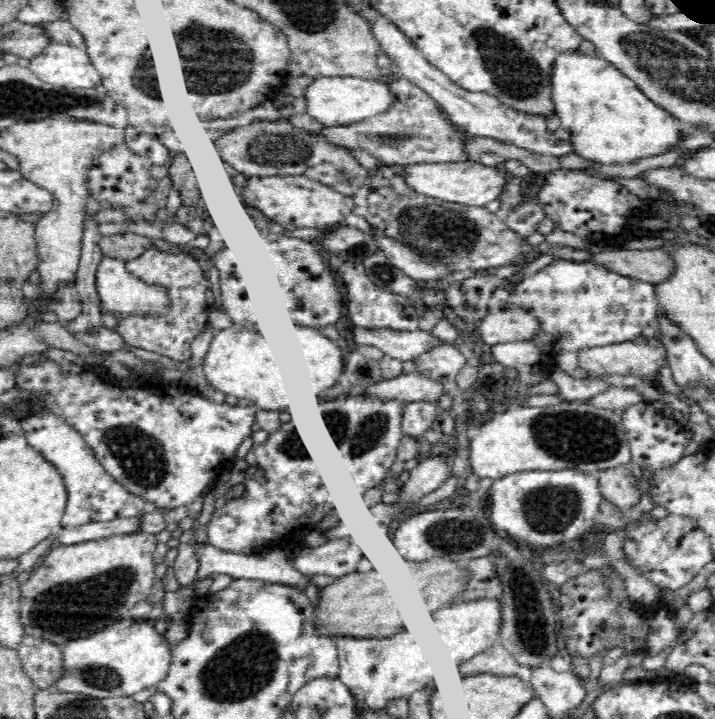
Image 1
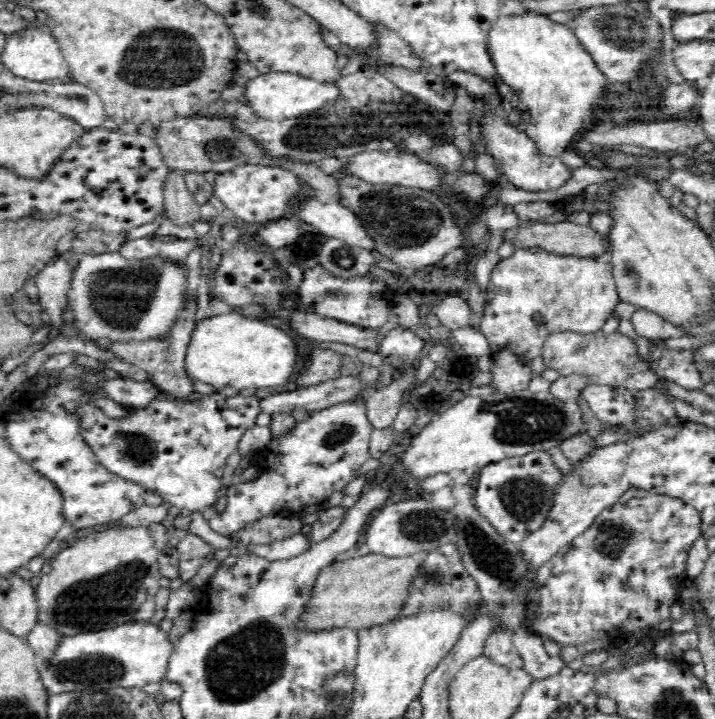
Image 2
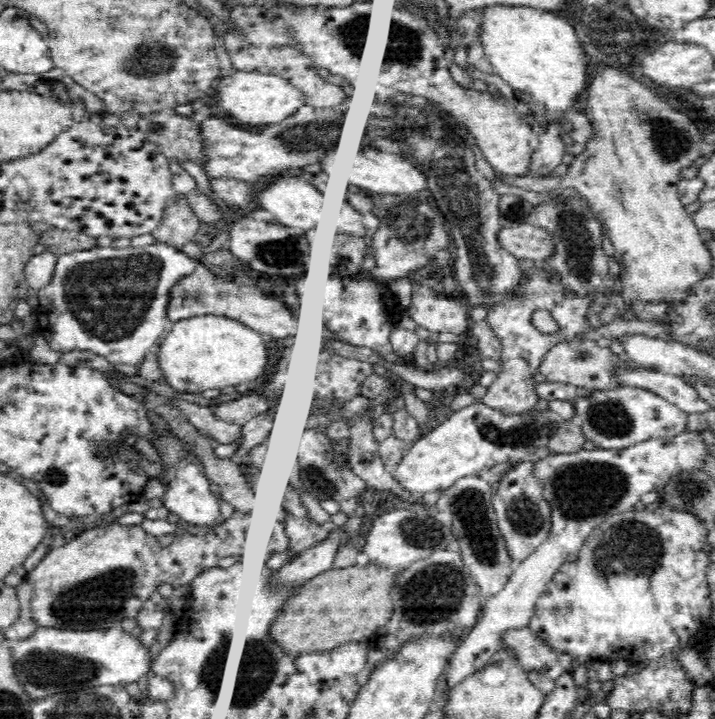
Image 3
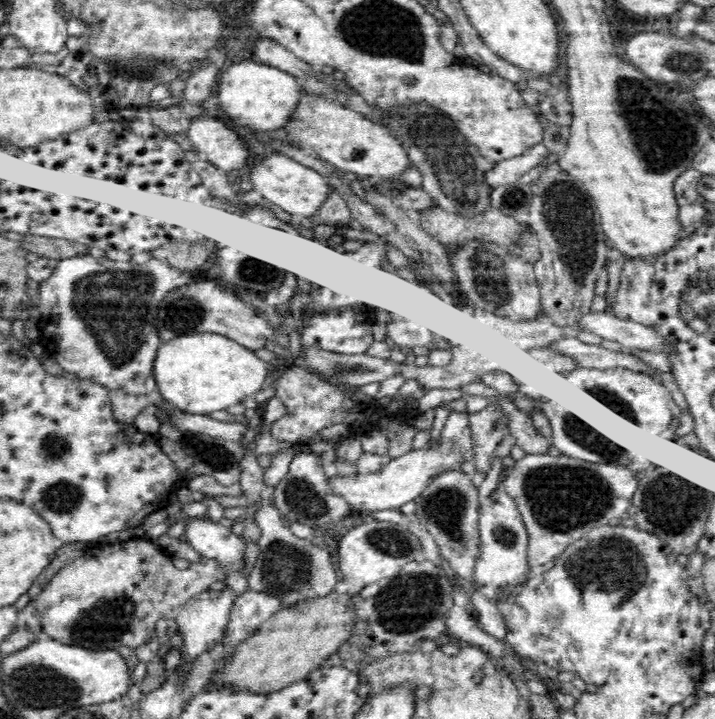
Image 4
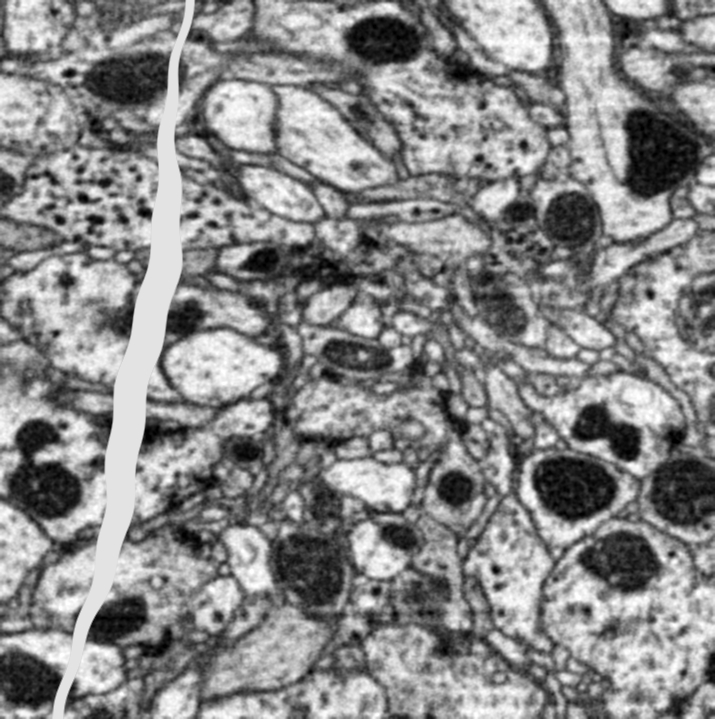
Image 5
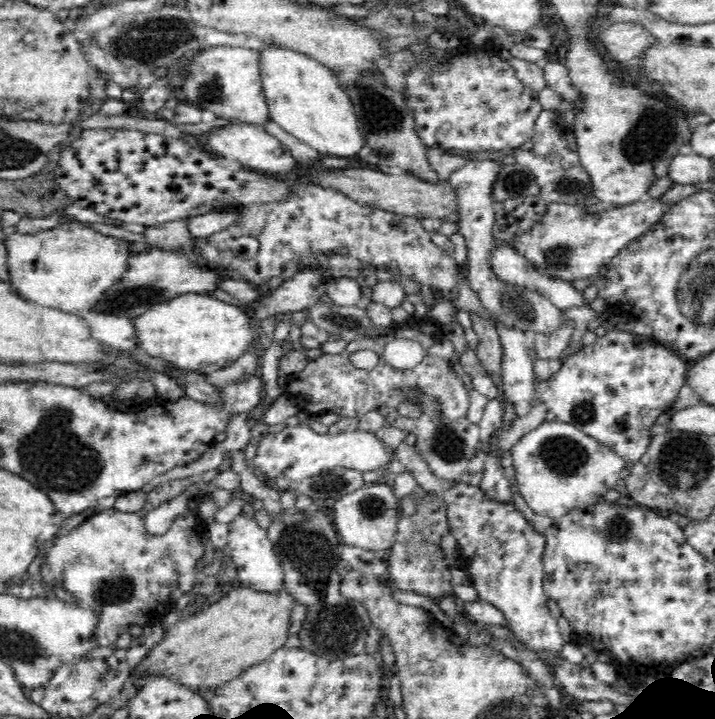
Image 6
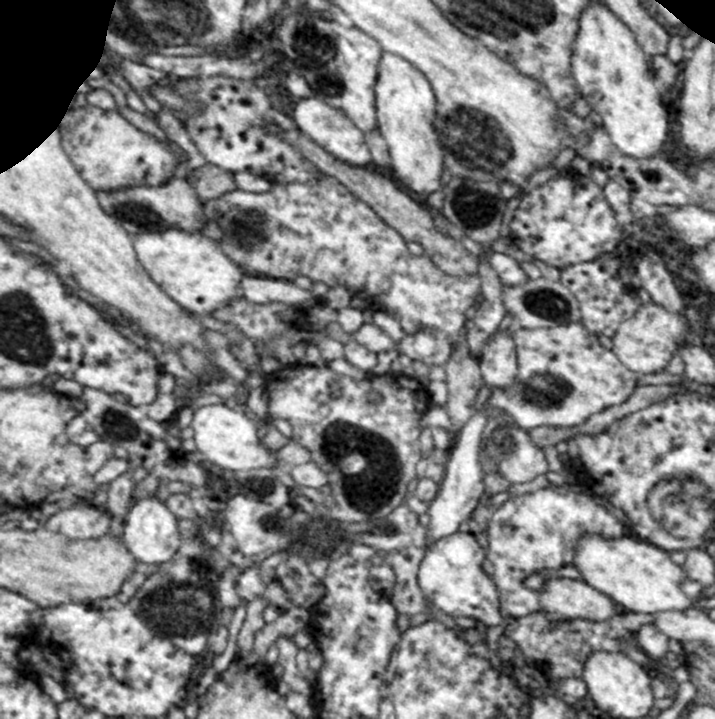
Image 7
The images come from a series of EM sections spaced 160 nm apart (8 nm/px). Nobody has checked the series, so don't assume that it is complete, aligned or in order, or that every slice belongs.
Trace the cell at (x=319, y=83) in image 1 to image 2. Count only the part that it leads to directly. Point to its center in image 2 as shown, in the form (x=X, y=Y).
(x=284, y=95)

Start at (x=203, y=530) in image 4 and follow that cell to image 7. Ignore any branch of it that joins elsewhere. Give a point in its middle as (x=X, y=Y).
(x=150, y=531)

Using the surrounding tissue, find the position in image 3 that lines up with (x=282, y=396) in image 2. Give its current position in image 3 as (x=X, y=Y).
(x=269, y=393)

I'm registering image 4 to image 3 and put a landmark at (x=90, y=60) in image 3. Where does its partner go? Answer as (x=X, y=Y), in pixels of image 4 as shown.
(x=109, y=47)

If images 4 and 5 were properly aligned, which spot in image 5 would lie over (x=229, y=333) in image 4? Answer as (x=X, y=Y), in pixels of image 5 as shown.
(x=254, y=324)

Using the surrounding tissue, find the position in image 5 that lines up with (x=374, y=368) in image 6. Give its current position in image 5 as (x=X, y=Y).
(x=376, y=401)

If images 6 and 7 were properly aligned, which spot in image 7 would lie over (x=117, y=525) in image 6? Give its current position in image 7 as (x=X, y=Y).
(x=44, y=409)

